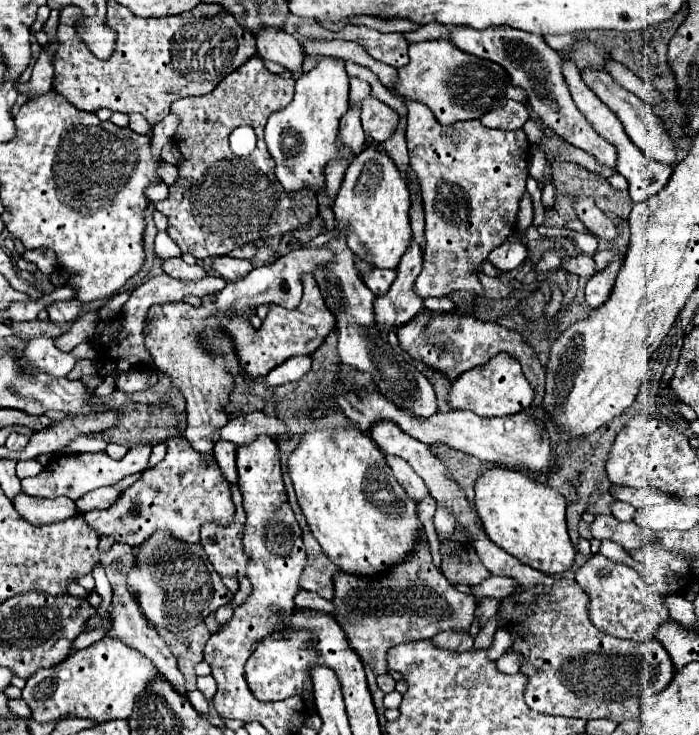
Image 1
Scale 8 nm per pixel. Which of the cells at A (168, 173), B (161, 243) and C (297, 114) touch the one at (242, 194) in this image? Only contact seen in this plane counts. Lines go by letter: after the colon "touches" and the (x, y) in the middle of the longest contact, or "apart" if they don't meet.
A: touches (177, 178)
B: touches (174, 241)
C: touches (275, 160)

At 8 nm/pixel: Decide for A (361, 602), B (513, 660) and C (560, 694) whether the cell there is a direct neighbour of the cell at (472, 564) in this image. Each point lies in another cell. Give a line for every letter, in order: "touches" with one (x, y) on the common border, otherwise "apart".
A: touches (446, 577)
B: apart
C: touches (474, 548)

